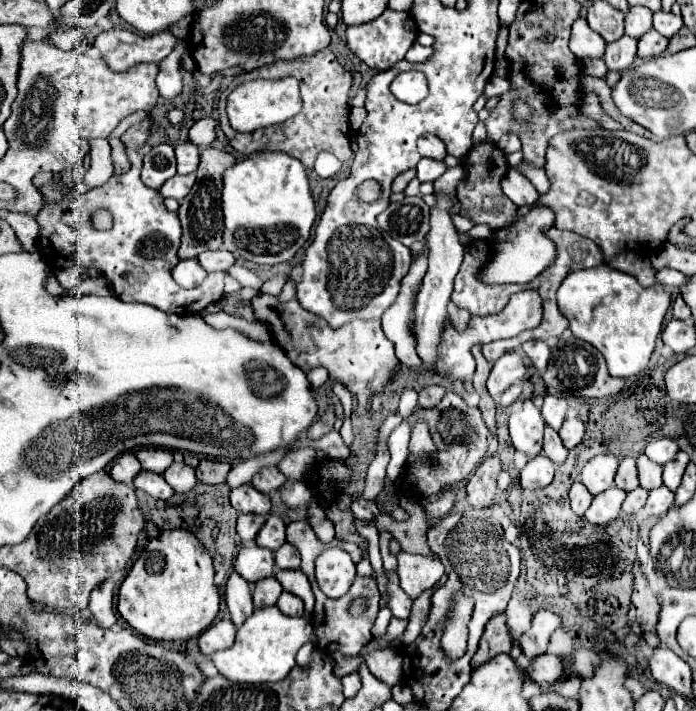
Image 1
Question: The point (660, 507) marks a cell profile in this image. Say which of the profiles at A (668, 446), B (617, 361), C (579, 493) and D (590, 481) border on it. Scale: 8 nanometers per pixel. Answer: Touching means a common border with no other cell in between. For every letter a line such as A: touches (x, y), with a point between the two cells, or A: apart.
A: apart
B: apart
C: apart
D: apart

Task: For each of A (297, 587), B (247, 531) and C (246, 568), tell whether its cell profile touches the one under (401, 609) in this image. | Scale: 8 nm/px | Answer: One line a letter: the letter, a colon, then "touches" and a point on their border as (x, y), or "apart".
A: apart
B: apart
C: apart

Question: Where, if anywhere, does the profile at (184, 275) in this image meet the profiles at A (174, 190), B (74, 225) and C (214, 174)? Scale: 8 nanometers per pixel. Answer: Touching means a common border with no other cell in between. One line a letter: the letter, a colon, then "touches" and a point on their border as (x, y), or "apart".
A: apart
B: touches (184, 287)
C: touches (188, 257)

